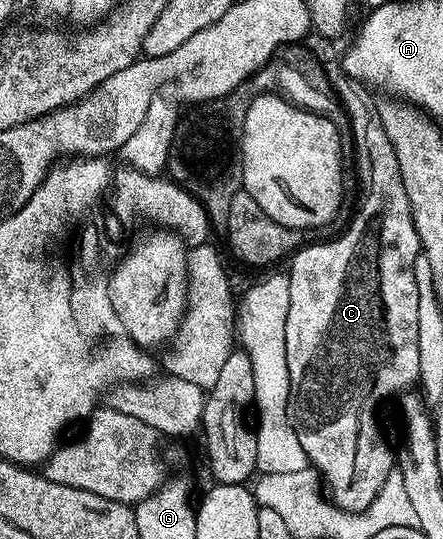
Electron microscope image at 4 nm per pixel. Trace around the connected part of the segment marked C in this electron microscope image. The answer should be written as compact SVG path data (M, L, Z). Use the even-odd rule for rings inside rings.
M353 93L344 98L343 113L349 116L349 125L353 128L353 149L357 152L357 177L365 188L365 206L357 213L357 218L349 225L349 230L338 241L325 241L322 245L306 244L297 250L288 262L287 276L291 287L291 307L287 307L287 369L289 371L289 424L293 426L299 443L307 455L309 465L323 478L324 488L329 488L328 496L340 509L363 510L371 504L383 487L385 477L395 469L395 449L388 445L381 435L381 421L377 418L377 408L388 397L396 398L418 384L419 340L418 314L419 290L415 281L415 261L422 256L421 240L411 215L411 203L407 199L407 187L403 187L403 175L399 175L399 159L395 159L395 147L391 147L391 139L387 139L387 131L383 131L383 123L379 119L377 101L365 93Z

